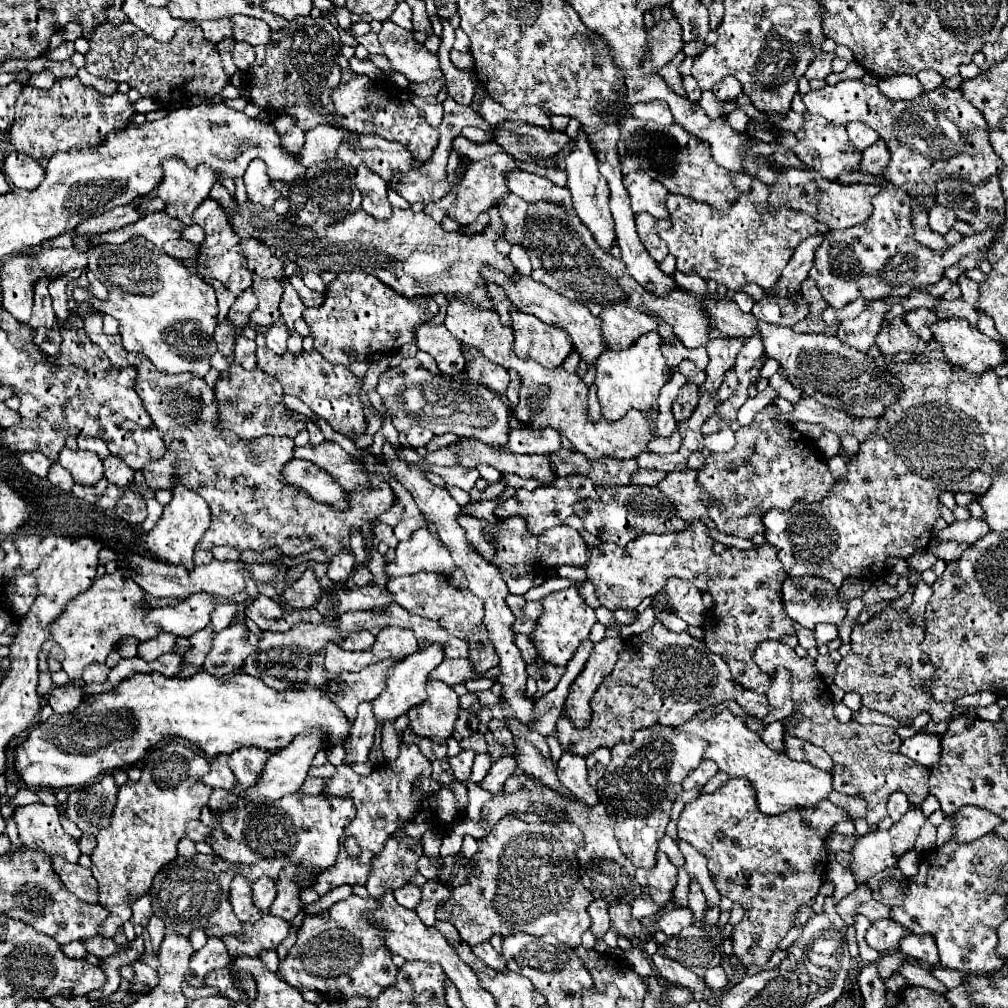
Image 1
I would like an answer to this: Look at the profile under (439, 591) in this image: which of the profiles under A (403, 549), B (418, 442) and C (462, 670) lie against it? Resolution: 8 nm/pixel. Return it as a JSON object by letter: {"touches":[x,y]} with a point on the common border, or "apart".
{"A":{"touches":[421,571]},"B":"apart","C":{"touches":[472,667]}}

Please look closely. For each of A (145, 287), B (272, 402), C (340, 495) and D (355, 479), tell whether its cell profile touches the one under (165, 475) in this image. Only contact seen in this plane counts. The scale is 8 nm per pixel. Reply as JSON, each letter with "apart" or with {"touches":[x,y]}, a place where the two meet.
{"A":{"touches":[153,363]},"B":{"touches":[236,433]},"C":{"touches":[308,493]},"D":{"touches":[365,489]}}

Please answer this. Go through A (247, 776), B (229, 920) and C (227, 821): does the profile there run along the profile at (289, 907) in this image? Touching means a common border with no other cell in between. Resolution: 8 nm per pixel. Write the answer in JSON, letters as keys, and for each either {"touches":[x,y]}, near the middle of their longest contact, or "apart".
{"A":"apart","B":"apart","C":{"touches":[293,875]}}

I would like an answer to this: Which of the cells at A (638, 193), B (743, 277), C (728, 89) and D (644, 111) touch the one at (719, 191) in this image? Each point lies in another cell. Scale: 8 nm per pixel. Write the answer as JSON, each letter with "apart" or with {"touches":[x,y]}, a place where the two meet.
{"A":{"touches":[650,177]},"B":{"touches":[709,203]},"C":"apart","D":{"touches":[649,120]}}

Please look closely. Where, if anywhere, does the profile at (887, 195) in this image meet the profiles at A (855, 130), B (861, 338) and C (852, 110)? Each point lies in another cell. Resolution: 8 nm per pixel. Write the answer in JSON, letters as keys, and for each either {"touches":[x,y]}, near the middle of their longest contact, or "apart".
{"A":"apart","B":{"touches":[875,299]},"C":{"touches":[905,191]}}

